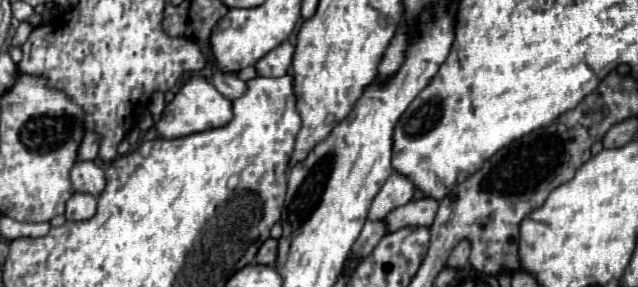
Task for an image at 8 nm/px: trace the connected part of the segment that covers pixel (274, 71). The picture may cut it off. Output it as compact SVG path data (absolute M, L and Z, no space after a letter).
M282 42L278 48L268 52L258 60L256 70L260 76L284 76L290 72L294 56L294 46L290 42Z

